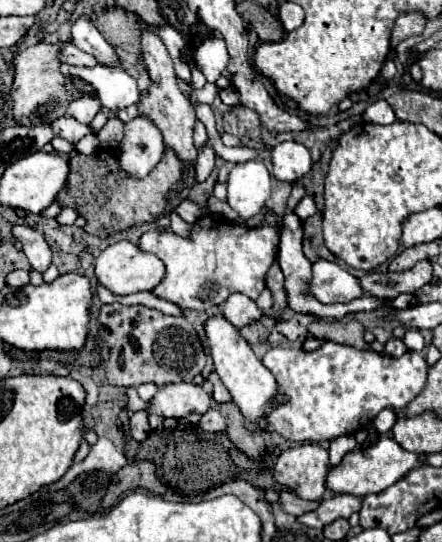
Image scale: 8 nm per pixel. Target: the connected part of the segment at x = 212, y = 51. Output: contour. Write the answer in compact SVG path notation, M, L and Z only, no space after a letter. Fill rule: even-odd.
M207 39L203 41L197 51L193 53L195 65L203 71L203 75L207 77L207 81L215 83L219 79L219 75L225 71L227 63L229 63L229 53L225 47L223 39Z

